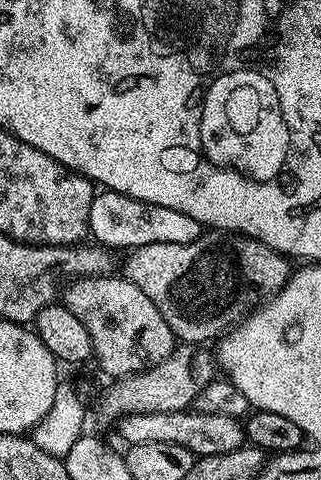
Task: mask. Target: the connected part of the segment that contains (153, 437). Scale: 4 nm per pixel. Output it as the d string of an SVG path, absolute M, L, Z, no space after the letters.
M195 409L171 411L170 413L134 413L119 420L120 435L125 444L142 441L166 441L170 445L182 445L197 457L202 455L225 455L245 446L244 428L240 419L222 417L222 413L202 413Z

